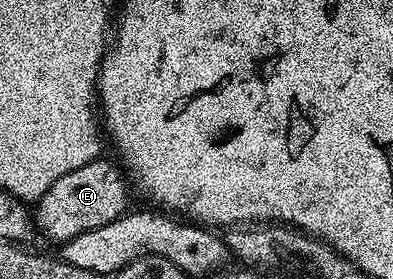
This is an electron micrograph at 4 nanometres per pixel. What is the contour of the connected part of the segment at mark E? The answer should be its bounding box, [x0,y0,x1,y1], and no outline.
[34,158,129,242]

